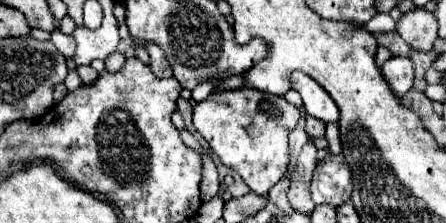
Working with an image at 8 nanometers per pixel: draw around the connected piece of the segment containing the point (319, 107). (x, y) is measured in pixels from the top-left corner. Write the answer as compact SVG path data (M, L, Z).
M294 71L290 77L290 83L292 83L292 89L300 93L308 115L322 119L326 123L338 121L338 105L312 77L308 77L302 71Z

